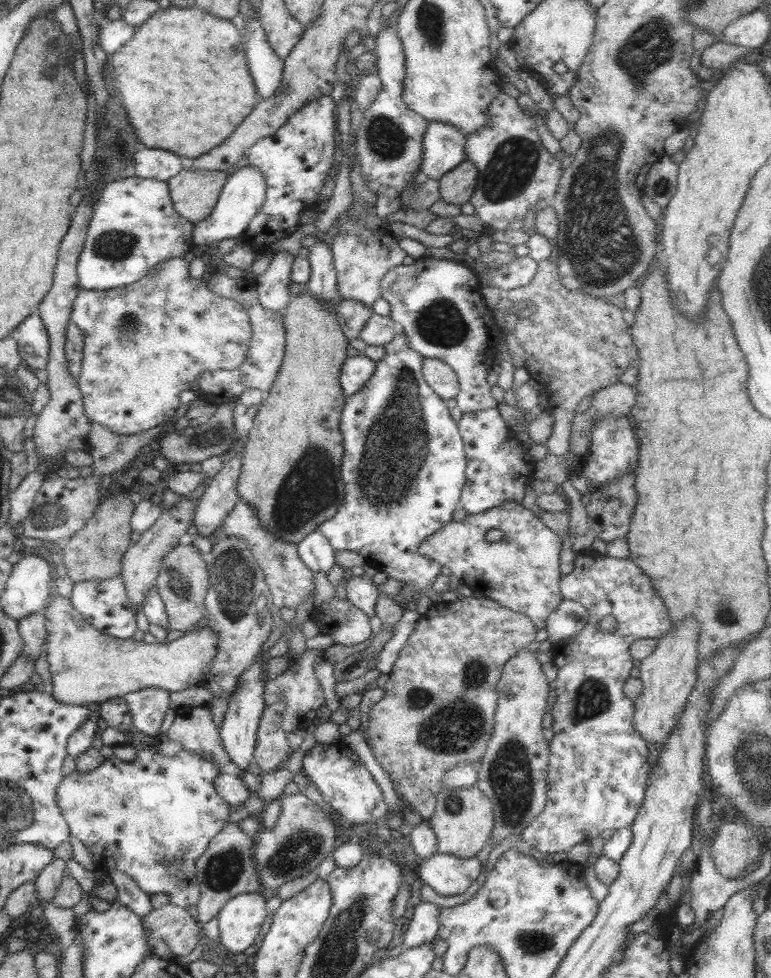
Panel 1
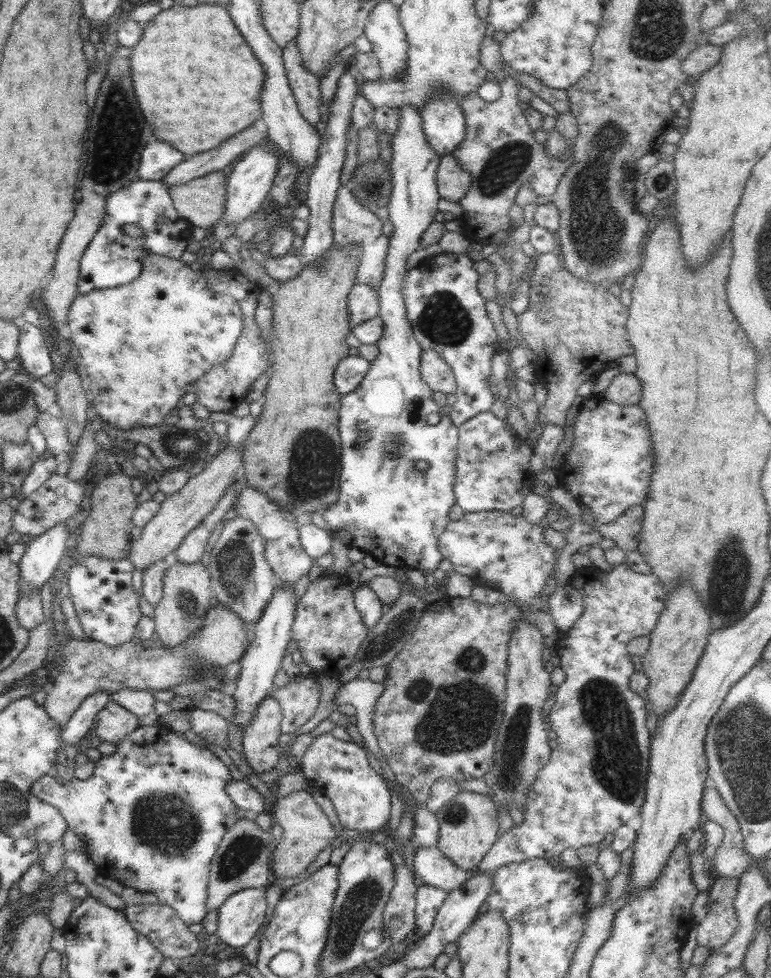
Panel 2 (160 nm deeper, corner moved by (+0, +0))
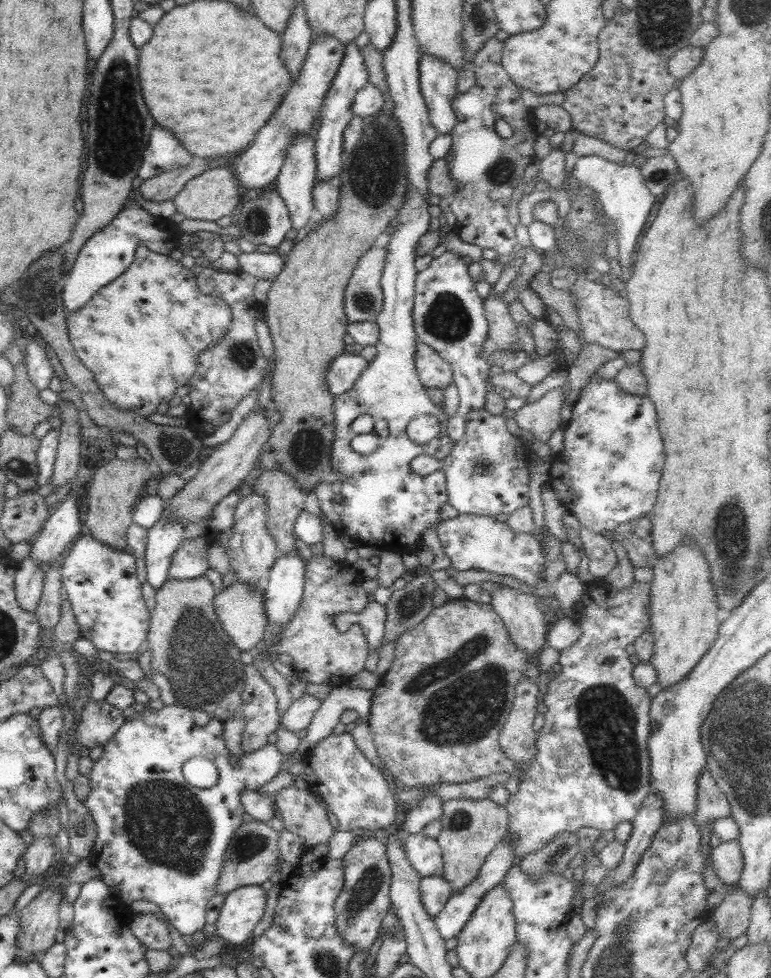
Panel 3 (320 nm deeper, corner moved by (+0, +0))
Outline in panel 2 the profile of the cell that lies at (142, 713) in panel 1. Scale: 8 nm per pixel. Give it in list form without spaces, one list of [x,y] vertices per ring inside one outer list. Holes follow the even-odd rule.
[[[123,688],[110,693],[110,700],[117,702],[138,718],[139,726],[156,726],[162,723],[159,712],[154,708],[154,696],[148,690]]]

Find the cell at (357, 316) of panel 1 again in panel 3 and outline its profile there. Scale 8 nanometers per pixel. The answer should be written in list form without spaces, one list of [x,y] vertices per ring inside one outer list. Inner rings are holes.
[[[372,245],[358,259],[345,288],[345,313],[349,322],[374,322],[383,307],[380,284],[387,246]]]

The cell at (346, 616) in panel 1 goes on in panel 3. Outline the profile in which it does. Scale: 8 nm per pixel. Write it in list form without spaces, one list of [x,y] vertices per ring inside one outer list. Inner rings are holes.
[[[312,555],[305,566],[303,597],[294,616],[285,624],[276,652],[292,656],[291,666],[302,681],[310,684],[328,684],[330,687],[347,684],[351,677],[365,669],[369,647],[363,628],[352,624],[346,632],[339,632],[336,618],[341,612],[362,612],[369,603],[368,593],[362,588],[364,577],[345,562],[338,562],[326,555]]]

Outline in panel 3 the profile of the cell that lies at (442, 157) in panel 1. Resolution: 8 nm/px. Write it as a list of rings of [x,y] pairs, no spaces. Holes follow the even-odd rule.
[[[432,55],[421,56],[419,69],[421,94],[430,122],[439,134],[449,134],[457,121],[451,104],[458,94],[458,70]]]

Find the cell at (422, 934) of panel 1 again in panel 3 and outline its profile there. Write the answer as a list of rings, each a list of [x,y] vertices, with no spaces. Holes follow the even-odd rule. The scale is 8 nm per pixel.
[[[440,875],[421,877],[420,879],[420,898],[424,905],[424,910],[430,918],[436,918],[447,900],[451,898],[454,890],[451,884]]]

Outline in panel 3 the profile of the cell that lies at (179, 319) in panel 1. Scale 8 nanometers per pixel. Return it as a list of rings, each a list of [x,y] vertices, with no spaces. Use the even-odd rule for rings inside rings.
[[[143,244],[135,250],[134,260],[124,273],[116,277],[110,284],[103,286],[89,301],[78,311],[66,313],[67,331],[72,343],[75,355],[82,364],[93,372],[95,381],[99,384],[104,396],[113,407],[121,411],[134,411],[143,417],[147,417],[156,411],[162,401],[168,402],[174,395],[183,392],[189,378],[196,372],[198,351],[204,350],[209,344],[221,339],[231,327],[231,308],[221,298],[206,296],[197,285],[197,269],[184,267],[180,260],[175,260],[167,254],[158,254]]]

